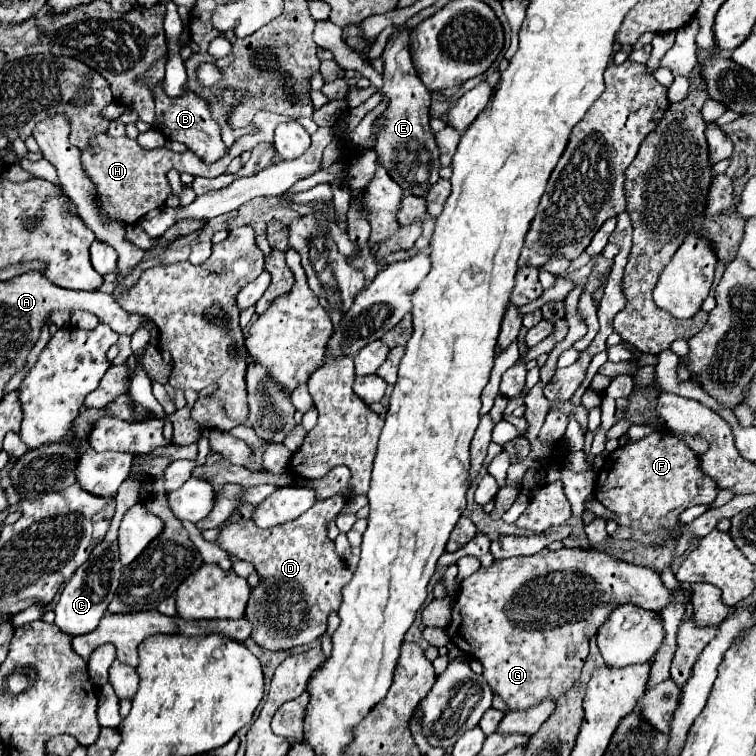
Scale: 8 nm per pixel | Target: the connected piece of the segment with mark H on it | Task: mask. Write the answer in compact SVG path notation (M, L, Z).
M268 111L256 113L252 119L254 131L240 137L230 147L230 153L222 161L216 161L214 165L206 165L204 161L198 161L198 157L194 157L194 153L190 153L190 151L174 153L166 147L146 151L136 141L132 141L128 137L108 137L106 133L100 133L94 139L90 139L90 147L82 151L82 169L86 171L90 181L94 183L94 195L100 201L100 213L106 213L106 217L110 221L120 221L120 223L132 225L132 223L138 223L148 211L160 209L164 205L164 201L167 200L172 191L166 177L166 173L172 167L186 171L186 173L194 173L194 175L200 173L202 177L218 177L226 171L230 161L234 157L238 157L242 151L252 151L252 147L256 143L272 141L274 129L282 121L292 121L292 119L280 117L280 115L268 113Z

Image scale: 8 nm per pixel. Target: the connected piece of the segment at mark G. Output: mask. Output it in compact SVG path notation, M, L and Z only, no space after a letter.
M546 547L530 557L494 559L490 567L480 567L474 575L466 577L452 603L452 619L446 633L460 651L482 663L482 675L492 691L502 697L510 711L516 711L536 705L542 697L552 697L556 701L574 687L588 657L590 637L618 603L636 603L642 609L660 613L674 597L676 593L648 567L624 563L608 553L592 549L564 547L560 551L550 551Z

